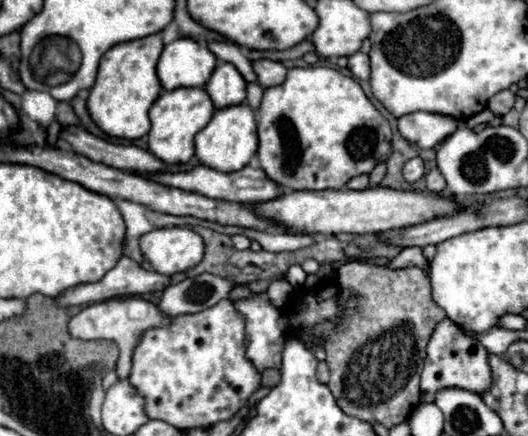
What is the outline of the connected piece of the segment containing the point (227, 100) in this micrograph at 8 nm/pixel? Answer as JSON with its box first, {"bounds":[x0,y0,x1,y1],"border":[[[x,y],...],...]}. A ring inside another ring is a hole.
{"bounds":[205,64,245,108],"border":[[[219,64],[205,84],[207,94],[213,100],[213,106],[219,108],[229,108],[237,106],[245,100],[245,80],[239,74],[239,70],[233,64]]]}

